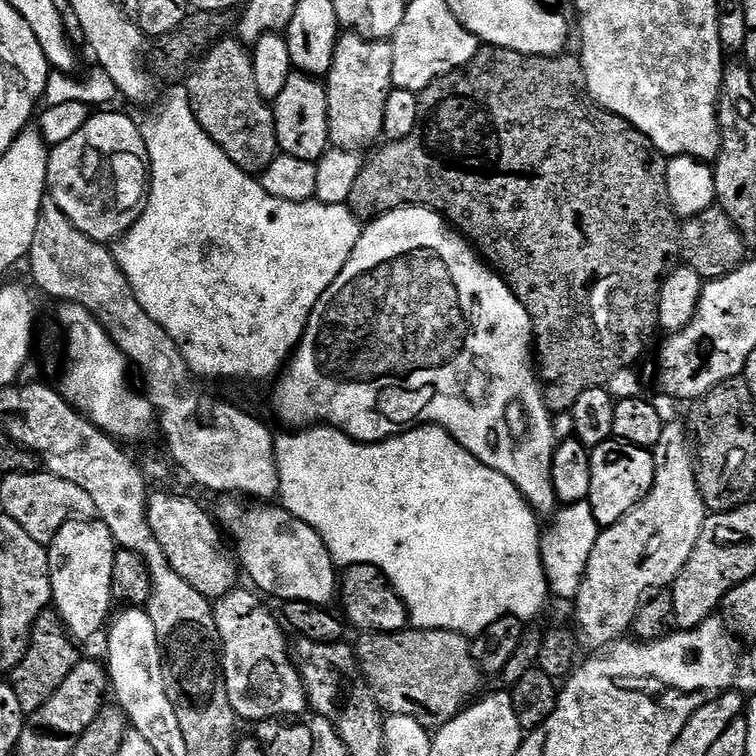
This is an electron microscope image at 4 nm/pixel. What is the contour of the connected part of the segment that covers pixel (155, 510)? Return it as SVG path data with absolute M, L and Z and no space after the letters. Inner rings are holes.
M153 491L148 497L150 528L154 538L158 538L170 566L182 578L186 578L186 582L190 582L198 594L215 602L237 587L238 564L233 557L233 561L228 557L220 541L221 529L213 517L212 520L188 496L171 496L168 492Z

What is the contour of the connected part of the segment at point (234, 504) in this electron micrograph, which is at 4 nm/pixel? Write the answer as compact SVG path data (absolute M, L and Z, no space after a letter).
M240 500L222 501L218 520L225 529L230 528L238 540L239 563L257 584L255 587L261 593L277 596L280 602L305 600L321 606L331 605L331 600L335 601L338 596L338 568L324 539L309 524L291 516L282 506L271 508L268 502L252 502L247 508L243 504L245 501Z

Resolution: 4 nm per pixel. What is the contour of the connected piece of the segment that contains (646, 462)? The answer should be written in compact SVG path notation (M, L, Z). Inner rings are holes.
M615 438L591 449L590 455L590 494L587 503L591 504L601 529L606 529L617 524L648 495L656 477L656 458L647 448L625 444Z

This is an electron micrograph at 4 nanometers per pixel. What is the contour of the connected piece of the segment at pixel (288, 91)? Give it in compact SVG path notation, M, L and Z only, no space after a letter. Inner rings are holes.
M293 70L274 101L272 113L276 119L274 139L280 143L279 151L283 155L318 162L329 151L328 90L317 77Z

